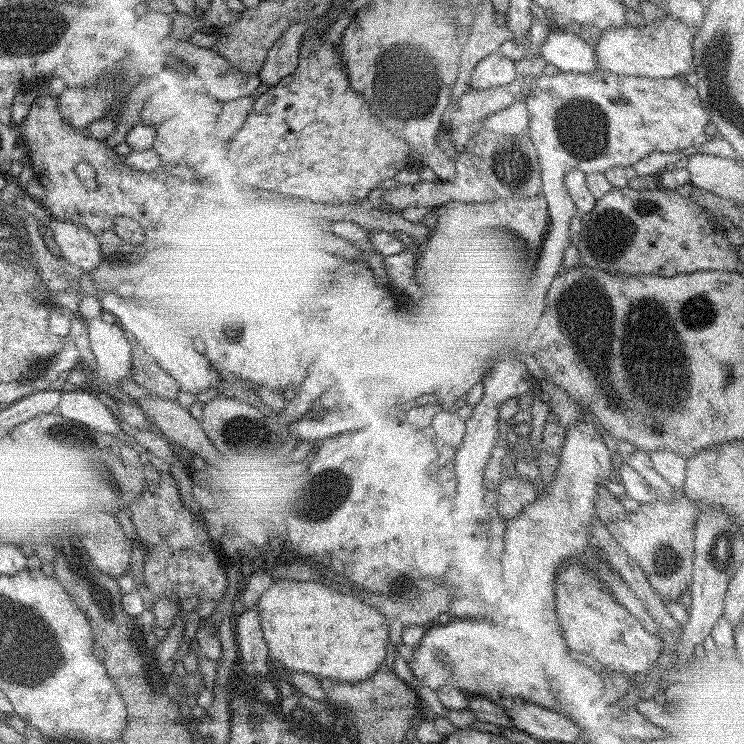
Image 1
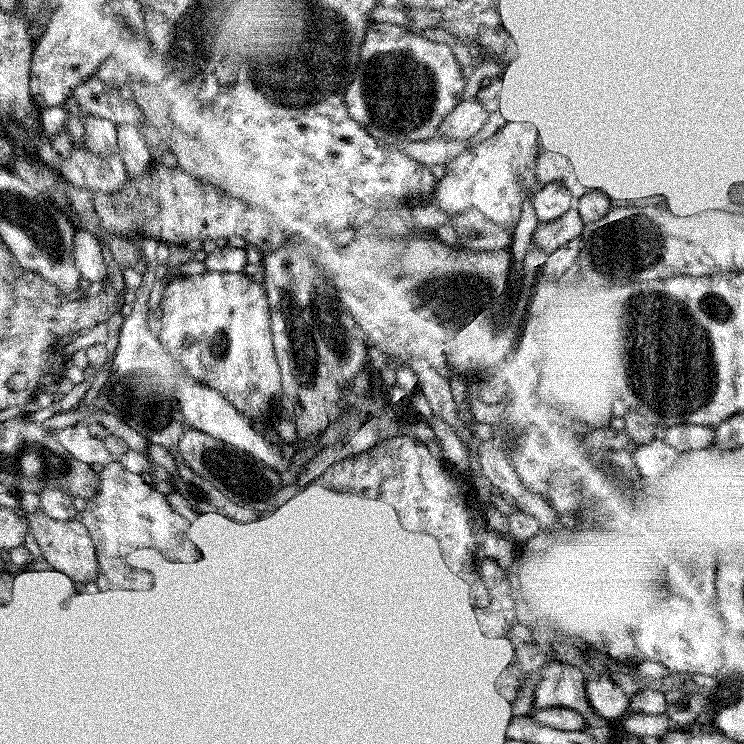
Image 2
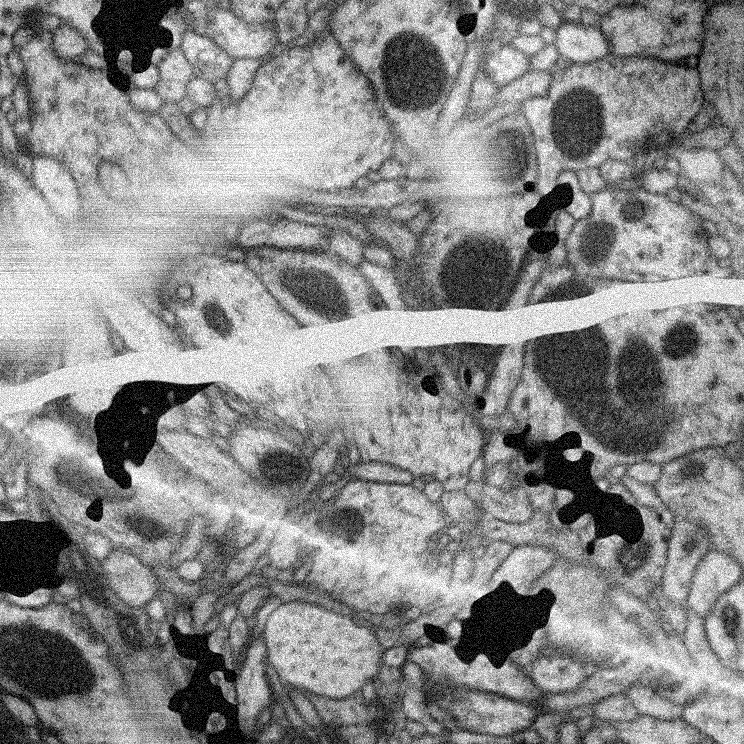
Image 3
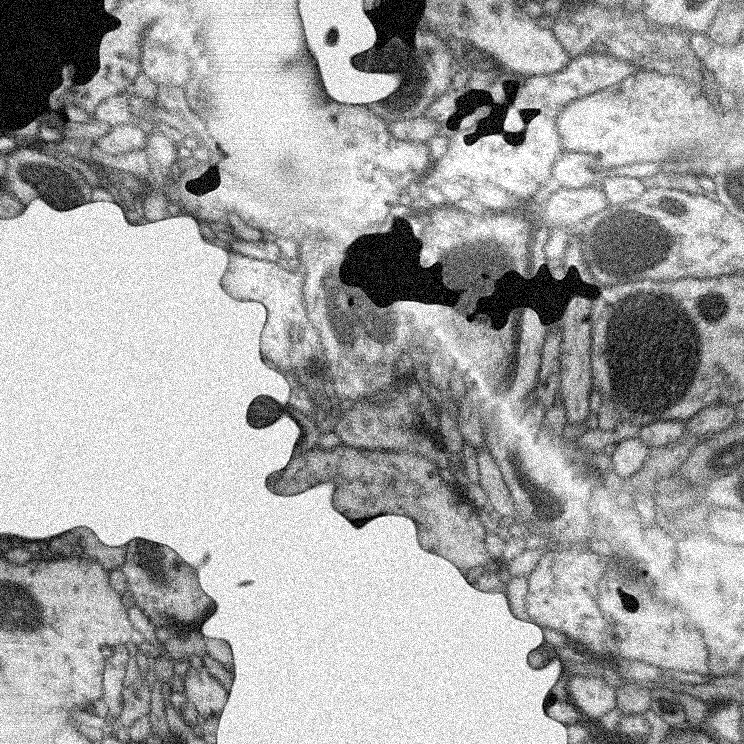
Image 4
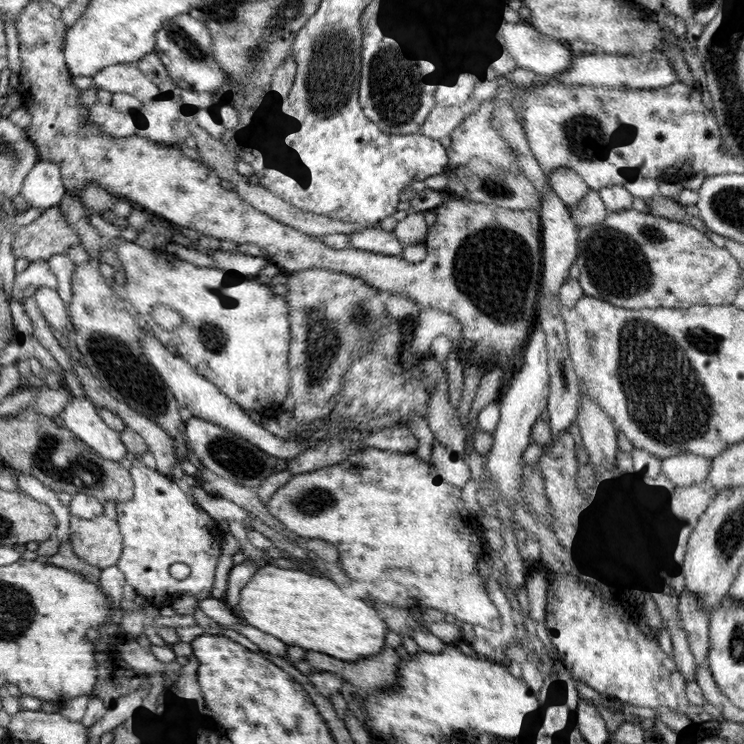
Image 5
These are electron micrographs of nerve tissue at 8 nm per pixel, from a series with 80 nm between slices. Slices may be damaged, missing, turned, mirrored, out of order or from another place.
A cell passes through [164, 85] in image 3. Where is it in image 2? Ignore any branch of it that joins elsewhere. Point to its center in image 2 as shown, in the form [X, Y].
[135, 155]

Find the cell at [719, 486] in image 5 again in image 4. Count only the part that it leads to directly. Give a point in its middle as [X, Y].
[715, 419]

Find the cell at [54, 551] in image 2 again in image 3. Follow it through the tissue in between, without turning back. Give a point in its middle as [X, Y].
[127, 575]

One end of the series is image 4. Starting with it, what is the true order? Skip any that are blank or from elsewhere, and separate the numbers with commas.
4, 2, 5, 1, 3

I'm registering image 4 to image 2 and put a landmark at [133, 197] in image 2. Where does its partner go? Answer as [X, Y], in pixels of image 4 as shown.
[156, 176]

